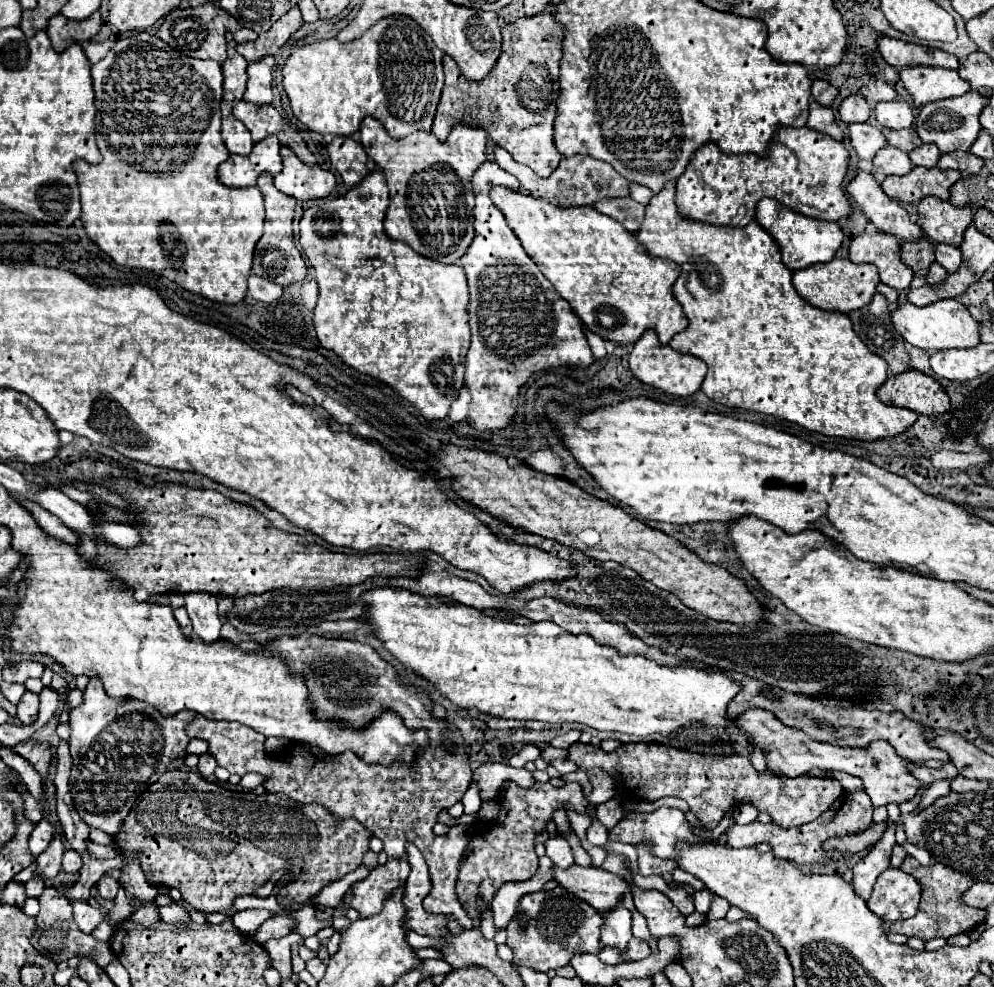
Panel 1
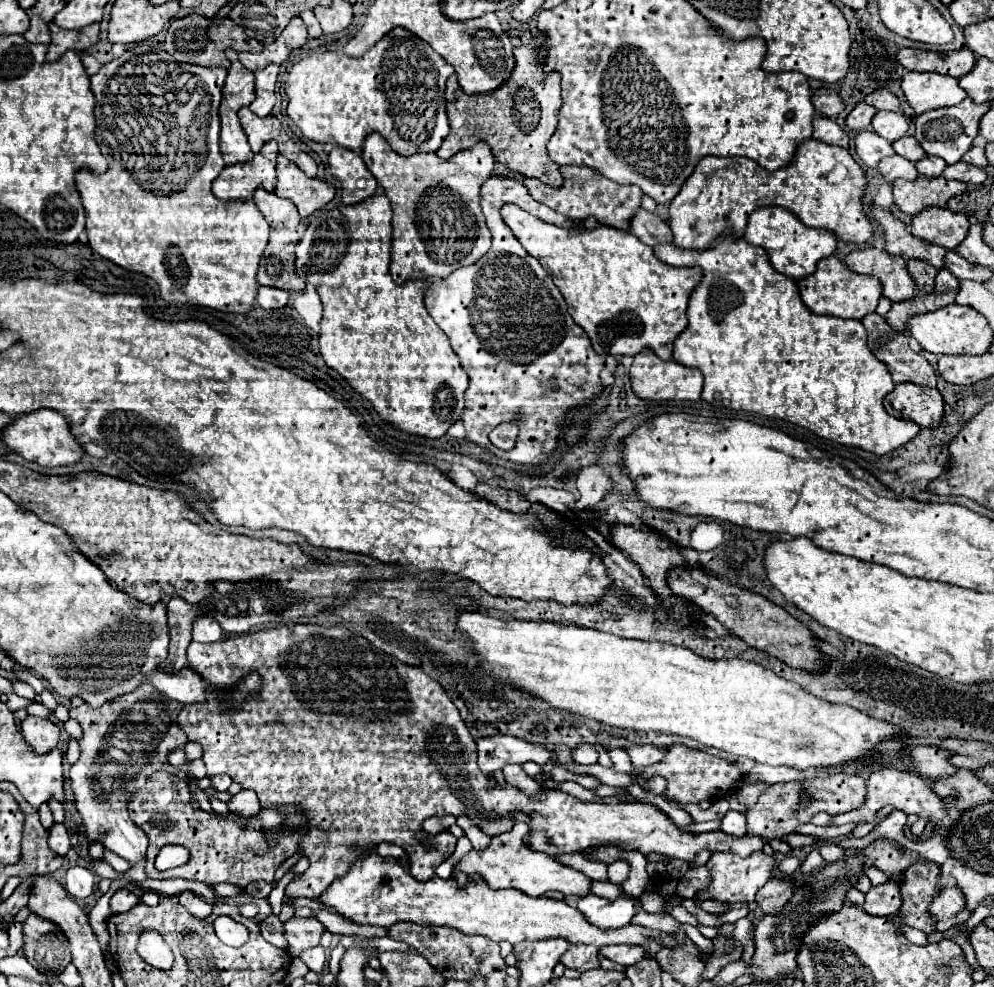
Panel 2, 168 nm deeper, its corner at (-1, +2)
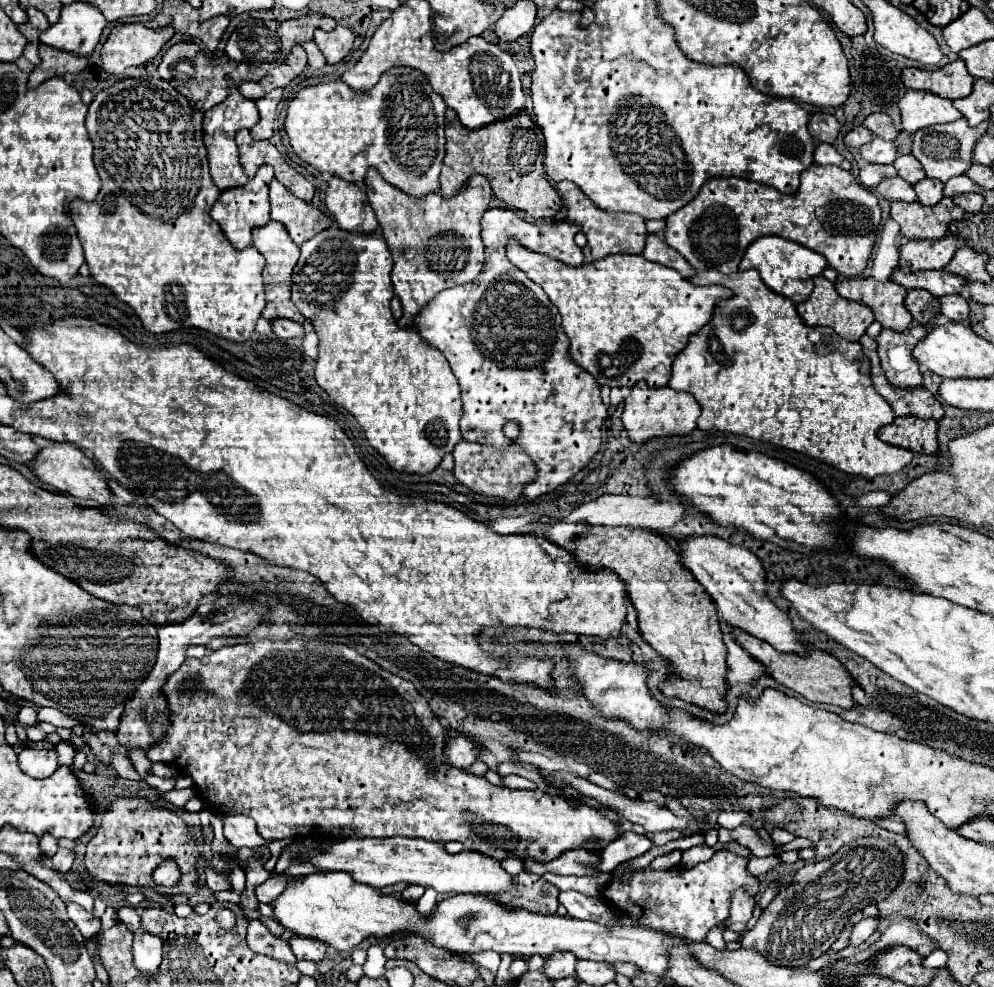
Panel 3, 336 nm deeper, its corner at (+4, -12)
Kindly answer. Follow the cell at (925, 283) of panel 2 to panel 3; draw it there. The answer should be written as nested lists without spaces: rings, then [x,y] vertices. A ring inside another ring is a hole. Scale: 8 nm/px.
[[[909,291],[905,297],[905,307],[919,325],[933,327],[937,325],[937,319],[941,315],[939,299],[935,299],[933,295],[927,295],[927,291]]]

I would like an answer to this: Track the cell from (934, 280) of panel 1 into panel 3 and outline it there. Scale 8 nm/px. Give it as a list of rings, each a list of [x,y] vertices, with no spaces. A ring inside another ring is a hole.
[[[945,295],[941,301],[941,313],[957,323],[967,323],[969,321],[969,305],[961,295]]]

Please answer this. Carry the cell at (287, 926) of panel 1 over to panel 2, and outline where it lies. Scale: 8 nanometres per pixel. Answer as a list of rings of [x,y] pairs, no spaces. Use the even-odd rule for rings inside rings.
[[[292,917],[282,925],[284,925],[284,939],[294,951],[294,957],[298,957],[304,949],[316,947],[320,943],[320,933],[324,931],[324,925],[318,919]]]

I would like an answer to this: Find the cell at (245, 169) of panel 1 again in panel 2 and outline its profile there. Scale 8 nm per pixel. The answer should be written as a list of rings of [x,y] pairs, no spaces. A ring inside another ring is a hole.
[[[268,141],[260,153],[254,155],[248,163],[236,163],[228,165],[214,181],[212,193],[216,197],[230,201],[230,199],[248,199],[254,195],[254,191],[262,185],[268,191],[274,191],[276,187],[276,155],[278,155],[278,143]]]

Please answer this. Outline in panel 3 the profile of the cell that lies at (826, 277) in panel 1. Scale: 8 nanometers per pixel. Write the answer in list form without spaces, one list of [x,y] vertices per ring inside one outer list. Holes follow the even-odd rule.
[[[823,275],[815,277],[813,283],[815,283],[815,289],[813,289],[811,297],[809,297],[805,303],[797,305],[797,311],[799,311],[801,319],[803,319],[809,327],[825,325],[825,327],[835,329],[835,333],[841,335],[841,337],[847,339],[847,341],[859,341],[859,339],[865,335],[867,327],[875,321],[875,317],[871,315],[871,309],[869,309],[869,307],[863,307],[861,303],[851,303],[851,301],[843,299],[843,297],[835,291],[835,285],[833,285],[831,281],[827,281]]]

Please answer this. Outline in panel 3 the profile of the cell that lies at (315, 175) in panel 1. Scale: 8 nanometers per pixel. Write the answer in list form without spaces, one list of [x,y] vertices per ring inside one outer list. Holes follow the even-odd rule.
[[[277,179],[271,181],[269,197],[271,197],[271,219],[285,225],[295,245],[303,245],[311,237],[333,225],[331,217],[321,213],[315,205],[297,199]]]

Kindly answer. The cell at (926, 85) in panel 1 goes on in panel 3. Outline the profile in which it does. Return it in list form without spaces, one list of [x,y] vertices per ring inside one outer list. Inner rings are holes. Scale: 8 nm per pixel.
[[[907,91],[899,101],[901,107],[901,125],[907,133],[915,133],[923,127],[931,127],[937,123],[957,121],[961,111],[953,107],[951,101],[937,97],[927,91]]]

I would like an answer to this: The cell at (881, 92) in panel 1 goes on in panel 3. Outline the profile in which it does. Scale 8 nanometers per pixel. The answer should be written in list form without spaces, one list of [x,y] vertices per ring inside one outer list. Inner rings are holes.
[[[871,113],[865,123],[863,123],[875,137],[887,139],[887,141],[895,141],[897,137],[897,129],[893,127],[893,121],[887,113]]]

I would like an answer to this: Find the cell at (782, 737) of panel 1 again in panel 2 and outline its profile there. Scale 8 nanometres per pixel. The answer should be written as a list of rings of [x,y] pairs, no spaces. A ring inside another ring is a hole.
[[[882,767],[880,771],[874,771],[868,779],[868,795],[866,795],[866,805],[862,805],[856,813],[846,813],[840,817],[834,817],[830,825],[842,825],[842,823],[872,823],[876,819],[876,813],[880,807],[884,805],[892,805],[894,809],[904,811],[906,815],[918,815],[918,817],[926,817],[928,821],[932,821],[934,825],[940,827],[950,827],[952,819],[946,813],[946,807],[942,805],[942,799],[930,789],[930,785],[918,777],[916,773],[910,771],[902,771],[896,767]]]

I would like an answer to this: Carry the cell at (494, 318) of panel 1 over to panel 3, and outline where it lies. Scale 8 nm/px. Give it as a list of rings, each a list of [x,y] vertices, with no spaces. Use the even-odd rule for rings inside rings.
[[[489,209],[483,215],[483,245],[485,245],[485,269],[479,277],[469,285],[457,285],[439,293],[415,319],[417,331],[421,339],[437,351],[441,351],[455,377],[461,383],[461,400],[463,415],[461,417],[461,433],[467,441],[477,441],[491,447],[509,447],[509,439],[503,433],[503,425],[507,421],[515,421],[519,425],[519,447],[525,447],[527,455],[537,465],[537,479],[525,487],[527,499],[537,499],[539,495],[555,491],[559,485],[567,483],[575,473],[585,469],[593,455],[601,447],[601,427],[607,417],[607,407],[601,401],[601,387],[579,367],[571,363],[567,355],[569,339],[561,329],[561,315],[557,307],[551,305],[547,295],[539,289],[539,285],[531,283],[505,255],[505,247],[511,239],[517,239],[519,245],[533,249],[537,253],[547,253],[549,257],[557,257],[561,263],[579,267],[585,263],[581,249],[575,245],[575,235],[581,231],[577,223],[569,221],[549,221],[549,223],[527,223],[517,217],[515,211],[509,209]]]

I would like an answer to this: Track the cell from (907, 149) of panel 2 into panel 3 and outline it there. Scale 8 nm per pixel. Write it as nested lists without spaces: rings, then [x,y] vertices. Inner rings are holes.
[[[899,155],[893,165],[895,165],[899,177],[903,177],[903,179],[905,179],[907,183],[911,183],[911,185],[919,183],[919,181],[925,177],[923,165],[921,165],[913,155]]]

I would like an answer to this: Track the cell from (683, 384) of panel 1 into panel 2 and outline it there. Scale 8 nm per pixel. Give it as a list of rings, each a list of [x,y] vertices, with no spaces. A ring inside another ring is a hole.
[[[642,349],[638,355],[634,355],[634,363],[630,367],[630,383],[638,397],[642,399],[678,399],[678,401],[698,401],[702,393],[702,373],[696,367],[686,367],[682,363],[676,363],[674,359],[662,361],[652,349]]]

